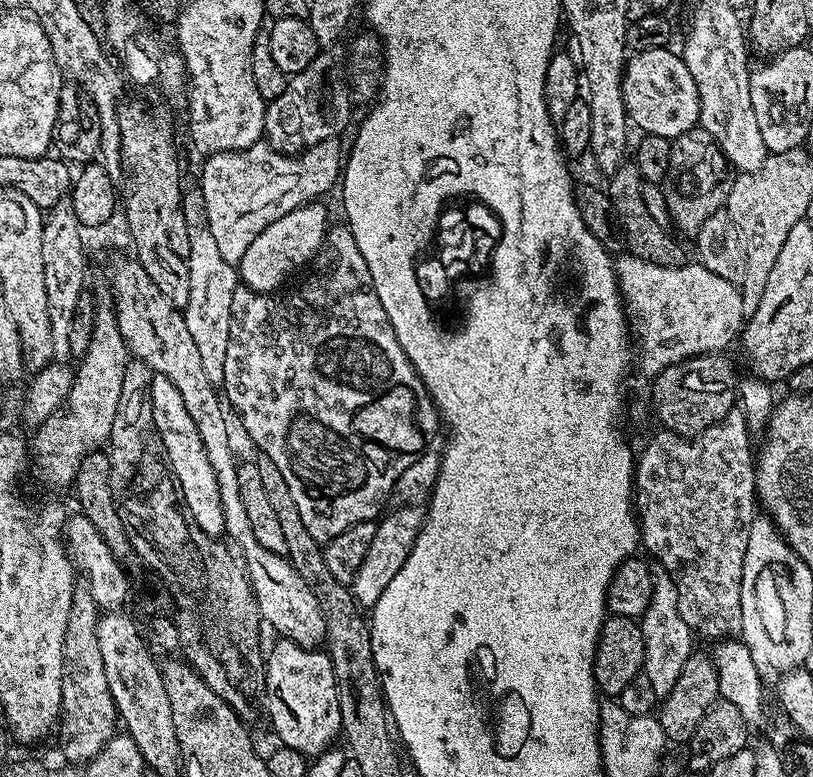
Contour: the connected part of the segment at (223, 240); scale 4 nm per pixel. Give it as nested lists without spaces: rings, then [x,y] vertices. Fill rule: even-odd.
[[[336,138],[323,140],[318,142],[318,146],[307,148],[299,156],[283,156],[282,153],[274,151],[268,143],[261,142],[249,148],[243,148],[240,152],[219,152],[203,161],[205,164],[200,172],[198,189],[204,199],[205,218],[208,220],[210,233],[214,234],[218,251],[226,262],[239,266],[246,248],[272,222],[277,222],[278,218],[282,218],[283,215],[289,214],[304,204],[319,201],[335,184],[337,187],[342,176],[340,142]]]

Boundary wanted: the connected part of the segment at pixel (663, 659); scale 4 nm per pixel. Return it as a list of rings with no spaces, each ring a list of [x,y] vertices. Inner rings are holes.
[[[663,570],[657,571],[654,576],[652,586],[652,597],[650,606],[646,606],[644,615],[639,617],[640,633],[644,643],[644,667],[642,674],[650,678],[654,686],[654,694],[658,698],[670,694],[674,684],[678,681],[678,676],[682,672],[686,660],[694,653],[692,640],[694,633],[690,626],[682,620],[678,610],[678,590],[670,578],[670,574]]]

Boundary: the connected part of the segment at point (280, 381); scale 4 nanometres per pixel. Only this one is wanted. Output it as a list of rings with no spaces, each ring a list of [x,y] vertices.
[[[340,222],[340,225],[338,225],[338,226],[337,226],[337,228],[335,228],[335,226],[332,226],[332,227],[329,227],[329,228],[328,228],[328,230],[327,230],[327,232],[326,232],[326,234],[325,234],[325,236],[324,236],[324,242],[323,242],[323,244],[322,244],[322,245],[321,245],[321,247],[320,247],[320,248],[319,248],[319,249],[318,249],[318,251],[317,251],[317,252],[316,252],[316,256],[315,256],[315,257],[313,257],[313,259],[312,259],[312,260],[311,260],[311,263],[310,263],[310,271],[311,271],[311,270],[312,270],[312,273],[310,273],[310,274],[309,274],[309,276],[308,276],[308,277],[306,277],[306,278],[305,278],[305,280],[304,280],[304,284],[300,284],[300,285],[298,285],[298,286],[297,286],[297,288],[296,288],[296,289],[294,289],[294,290],[293,290],[293,292],[284,292],[284,291],[280,291],[280,290],[277,290],[277,291],[273,291],[273,292],[256,292],[256,291],[255,291],[255,290],[254,290],[254,289],[252,289],[252,288],[247,288],[247,287],[245,287],[245,286],[237,286],[237,287],[236,287],[236,289],[235,289],[235,290],[234,290],[234,302],[233,302],[233,303],[232,303],[232,305],[231,305],[231,306],[230,306],[230,346],[226,346],[226,364],[225,364],[225,376],[224,376],[224,380],[223,380],[223,383],[222,383],[222,392],[223,392],[223,395],[224,395],[224,396],[225,396],[225,397],[226,397],[226,400],[227,400],[227,403],[228,403],[228,404],[229,404],[229,405],[230,405],[230,408],[231,408],[231,404],[230,404],[230,403],[232,403],[232,408],[233,408],[233,410],[234,410],[234,411],[236,411],[236,412],[237,412],[237,414],[238,414],[238,415],[240,415],[240,424],[241,424],[241,426],[242,426],[242,427],[244,427],[244,428],[245,428],[245,430],[246,430],[246,431],[248,431],[248,436],[249,436],[249,438],[250,438],[250,439],[252,439],[252,440],[253,440],[253,442],[254,442],[254,443],[256,443],[256,444],[257,444],[257,446],[258,446],[258,447],[260,447],[260,449],[259,449],[259,451],[260,451],[260,452],[261,452],[261,453],[263,453],[263,455],[266,455],[266,456],[268,456],[268,457],[269,457],[269,458],[270,458],[270,462],[274,462],[274,466],[278,466],[278,470],[282,470],[282,478],[286,478],[286,486],[290,486],[290,495],[292,495],[292,496],[293,496],[293,497],[294,497],[294,502],[295,502],[295,503],[296,503],[296,505],[298,505],[298,515],[300,515],[300,516],[301,516],[301,517],[302,517],[302,522],[303,522],[303,523],[304,523],[304,524],[305,524],[305,525],[306,525],[306,530],[310,530],[310,534],[311,534],[311,535],[312,535],[312,537],[314,537],[314,539],[316,539],[316,540],[318,540],[318,541],[321,541],[321,542],[327,542],[327,541],[330,541],[330,540],[333,540],[333,539],[334,539],[334,538],[335,538],[335,537],[336,537],[336,536],[337,536],[337,535],[338,535],[338,534],[342,534],[342,530],[346,530],[346,529],[347,529],[347,528],[349,528],[349,527],[350,527],[350,526],[354,526],[354,525],[355,525],[355,524],[357,524],[357,523],[358,523],[358,522],[366,522],[366,521],[367,521],[367,520],[376,520],[376,519],[377,519],[377,517],[379,517],[379,516],[380,516],[380,515],[381,515],[381,512],[382,512],[382,511],[380,511],[380,508],[379,508],[379,504],[380,504],[380,503],[382,503],[382,502],[383,502],[383,500],[384,500],[384,499],[385,499],[385,500],[386,500],[386,501],[387,501],[387,500],[388,500],[388,499],[389,499],[389,497],[391,497],[391,494],[392,494],[392,487],[394,487],[394,486],[395,486],[395,485],[396,485],[396,480],[397,480],[397,479],[398,479],[398,477],[399,477],[399,476],[400,476],[400,475],[401,475],[401,474],[402,474],[402,470],[406,470],[406,466],[410,466],[410,462],[414,462],[414,461],[415,461],[415,460],[416,460],[416,459],[418,459],[418,458],[419,458],[419,456],[420,456],[420,454],[421,454],[421,452],[423,452],[423,451],[424,451],[424,449],[425,449],[425,448],[427,448],[427,447],[429,447],[429,444],[430,444],[430,441],[431,441],[431,440],[428,440],[428,439],[430,439],[430,438],[431,438],[431,436],[432,436],[432,435],[434,435],[434,434],[435,434],[435,432],[436,432],[436,420],[437,420],[437,424],[438,424],[438,412],[437,412],[437,409],[436,409],[436,408],[435,408],[435,407],[434,407],[434,405],[433,405],[433,402],[432,402],[432,398],[431,398],[431,396],[429,396],[429,395],[428,395],[428,391],[427,391],[427,390],[425,390],[425,389],[424,389],[424,383],[422,383],[422,381],[421,381],[421,380],[420,380],[420,376],[419,376],[419,374],[417,374],[417,372],[416,372],[416,371],[415,371],[415,370],[414,370],[414,366],[413,366],[413,365],[412,365],[412,364],[411,364],[411,363],[410,363],[410,361],[408,361],[408,359],[407,359],[407,358],[406,358],[406,354],[405,354],[405,353],[404,353],[404,351],[403,351],[403,350],[402,350],[402,346],[398,346],[398,338],[397,338],[397,337],[396,337],[396,335],[395,335],[395,334],[394,334],[394,326],[390,326],[390,318],[386,318],[386,310],[382,310],[382,302],[381,302],[381,301],[380,301],[380,299],[379,299],[379,298],[378,298],[378,294],[377,294],[377,293],[376,293],[376,292],[373,292],[373,291],[372,291],[372,289],[371,289],[371,287],[368,287],[368,286],[365,286],[365,285],[364,285],[364,288],[363,288],[363,286],[362,286],[362,285],[360,285],[360,280],[364,280],[364,282],[368,282],[368,281],[371,281],[371,278],[372,278],[372,275],[371,275],[371,274],[370,274],[370,270],[369,270],[369,269],[368,269],[368,267],[367,267],[367,266],[366,266],[366,258],[362,258],[362,250],[358,250],[358,242],[354,242],[354,234],[353,234],[353,233],[352,233],[352,232],[351,232],[351,231],[350,231],[350,230],[349,230],[349,229],[348,229],[348,225],[347,225],[347,223],[344,223],[344,222]]]

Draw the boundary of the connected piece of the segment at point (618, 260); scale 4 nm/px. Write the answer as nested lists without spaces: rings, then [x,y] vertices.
[[[620,254],[615,257],[614,260],[616,266],[616,280],[620,284],[620,294],[624,302],[626,309],[626,315],[629,321],[634,322],[634,336],[640,339],[640,352],[638,348],[638,368],[648,375],[648,378],[655,378],[662,370],[666,370],[670,366],[675,364],[681,364],[684,360],[690,359],[692,356],[705,356],[711,352],[717,354],[725,351],[724,347],[728,343],[737,339],[738,333],[742,328],[742,316],[740,320],[740,300],[742,301],[742,292],[737,285],[726,282],[726,278],[718,278],[718,274],[710,274],[710,270],[706,270],[703,264],[699,262],[686,262],[682,266],[677,268],[671,268],[670,266],[658,266],[654,262],[646,262],[642,258],[633,256],[631,254]]]

